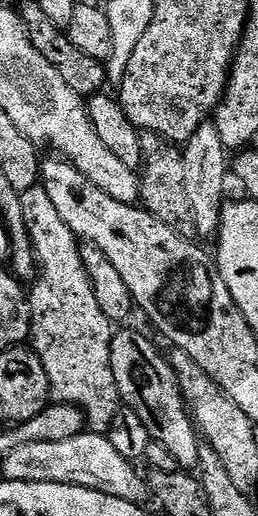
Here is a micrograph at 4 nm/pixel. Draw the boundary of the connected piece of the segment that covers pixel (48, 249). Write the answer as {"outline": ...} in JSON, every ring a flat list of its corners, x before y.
{"outline":[[42,185,20,192,27,233,40,267,39,280,30,288,33,309,30,344,41,357,56,403,72,404,84,411,88,430,106,434,121,400,112,367,115,327,98,304,92,282,80,255,80,240,61,218]]}

